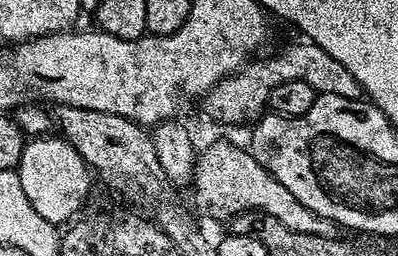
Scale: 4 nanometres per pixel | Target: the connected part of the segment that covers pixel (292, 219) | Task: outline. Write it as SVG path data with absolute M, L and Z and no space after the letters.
M214 141L206 150L199 152L196 157L196 168L192 178L194 197L202 205L210 205L210 213L214 217L229 219L237 213L249 209L259 209L268 215L273 215L289 227L291 231L304 231L310 235L337 237L340 233L332 219L313 213L280 179L276 179L258 160L254 158L249 148L233 145L230 141Z

